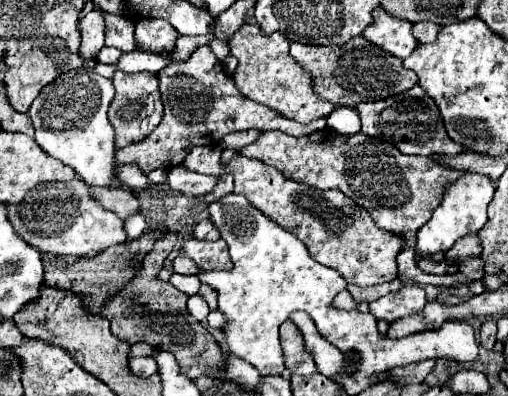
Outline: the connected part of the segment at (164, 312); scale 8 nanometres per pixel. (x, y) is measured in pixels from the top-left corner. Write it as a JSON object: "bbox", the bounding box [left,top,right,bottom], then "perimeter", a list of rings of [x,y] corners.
{"bbox":[100,232,222,378],"perimeter":[[[168,232],[166,236],[162,236],[156,242],[154,250],[146,256],[146,262],[140,268],[140,274],[136,274],[124,286],[124,290],[116,292],[112,298],[106,300],[104,308],[100,310],[100,316],[108,318],[112,334],[116,338],[124,340],[126,344],[146,342],[156,350],[166,350],[166,352],[174,354],[174,358],[180,366],[180,372],[184,376],[198,378],[204,374],[204,376],[214,378],[216,370],[222,366],[222,362],[220,362],[222,350],[214,342],[212,334],[186,312],[188,294],[180,292],[170,282],[158,280],[158,272],[160,272],[166,256],[174,248],[174,240],[176,240],[176,234]]]}

